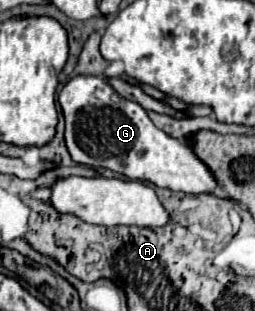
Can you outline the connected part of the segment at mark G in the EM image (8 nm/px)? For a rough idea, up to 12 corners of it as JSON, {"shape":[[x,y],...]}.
{"shape":[[99,76],[59,92],[75,162],[185,194],[219,184]]}

